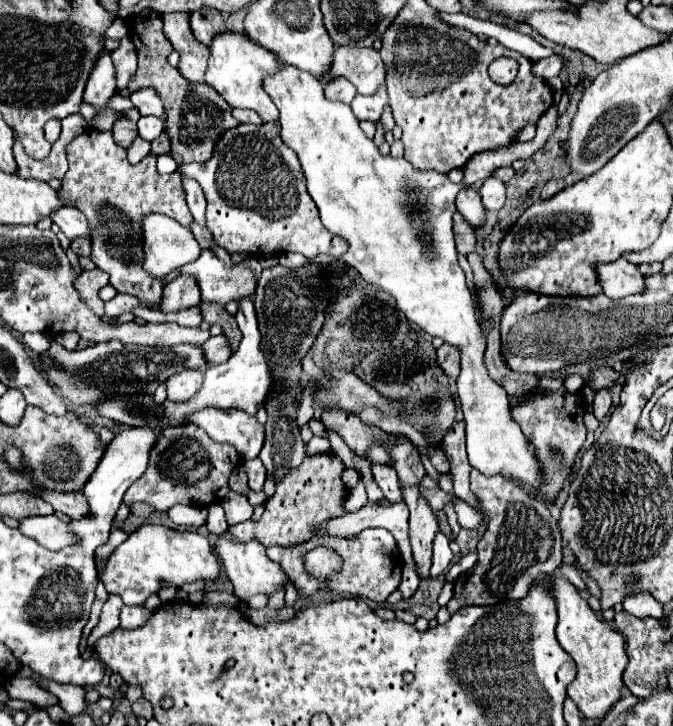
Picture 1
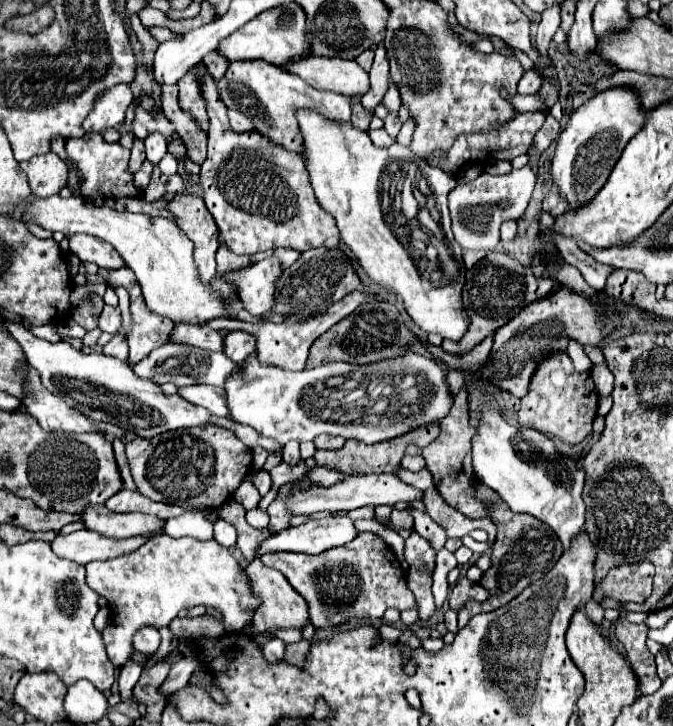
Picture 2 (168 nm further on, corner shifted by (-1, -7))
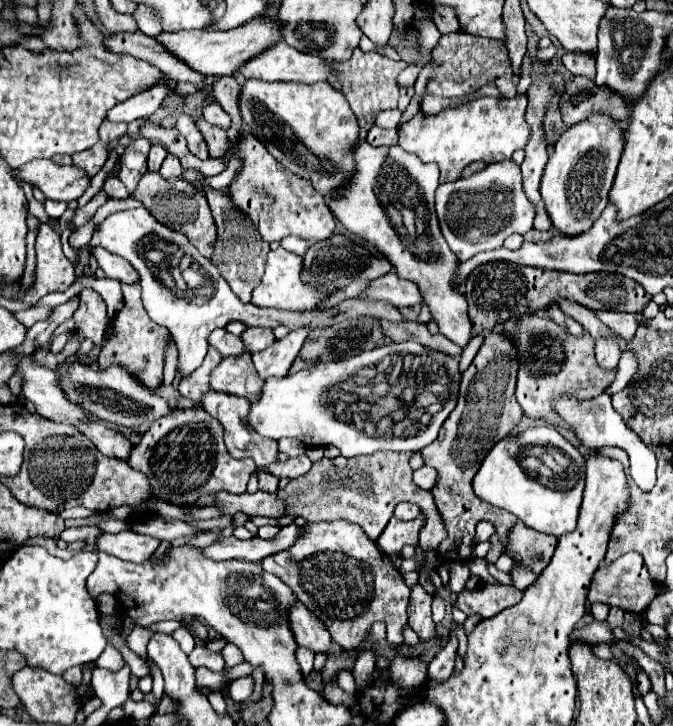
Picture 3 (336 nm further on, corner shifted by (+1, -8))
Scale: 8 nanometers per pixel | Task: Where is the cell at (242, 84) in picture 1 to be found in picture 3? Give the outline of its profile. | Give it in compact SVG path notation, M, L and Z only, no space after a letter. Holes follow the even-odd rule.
M246 80L240 94L240 112L244 118L246 132L260 138L266 150L296 176L312 182L316 192L322 196L338 198L340 190L352 180L354 156L350 154L358 142L358 120L350 110L344 94L332 88L328 82L316 84L296 84L296 82L264 82Z

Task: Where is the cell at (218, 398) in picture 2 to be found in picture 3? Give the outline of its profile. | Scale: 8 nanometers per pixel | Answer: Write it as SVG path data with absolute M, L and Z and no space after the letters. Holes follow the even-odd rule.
M208 392L208 394L204 394L202 404L214 418L218 418L222 422L226 448L228 448L232 458L252 458L258 468L278 462L278 442L256 434L256 430L252 430L252 426L248 426L248 406L250 406L250 402L246 398L232 396L232 394L222 394L222 392Z

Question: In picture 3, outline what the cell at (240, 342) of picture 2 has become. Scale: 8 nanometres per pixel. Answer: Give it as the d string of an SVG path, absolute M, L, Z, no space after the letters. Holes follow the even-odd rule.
M248 328L240 338L244 338L244 344L250 352L258 352L258 350L268 348L276 336L268 328Z

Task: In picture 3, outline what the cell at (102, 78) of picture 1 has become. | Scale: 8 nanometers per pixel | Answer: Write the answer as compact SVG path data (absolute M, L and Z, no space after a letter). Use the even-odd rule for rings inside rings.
M104 120L102 126L100 126L100 140L102 140L104 144L114 142L114 140L118 140L118 138L124 136L124 134L126 134L126 124L124 124L124 122L116 124L116 122Z

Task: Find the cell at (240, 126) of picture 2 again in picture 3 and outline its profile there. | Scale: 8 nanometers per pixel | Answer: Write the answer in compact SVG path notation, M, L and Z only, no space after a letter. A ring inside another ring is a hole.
M216 102L206 104L206 106L202 108L202 116L204 116L210 124L214 124L214 126L220 126L220 128L224 128L224 130L230 128L230 118L228 118L228 114L224 114L224 110L222 110Z

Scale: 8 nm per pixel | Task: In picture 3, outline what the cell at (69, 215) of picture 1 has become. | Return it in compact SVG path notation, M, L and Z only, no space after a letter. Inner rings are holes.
M102 246L92 248L92 252L94 252L100 268L104 270L104 274L106 274L108 278L114 278L114 280L120 280L120 282L126 282L126 284L138 282L140 276L138 276L136 270L130 266L130 262L126 262L124 258L116 256L116 254L110 254L110 252L104 250Z

